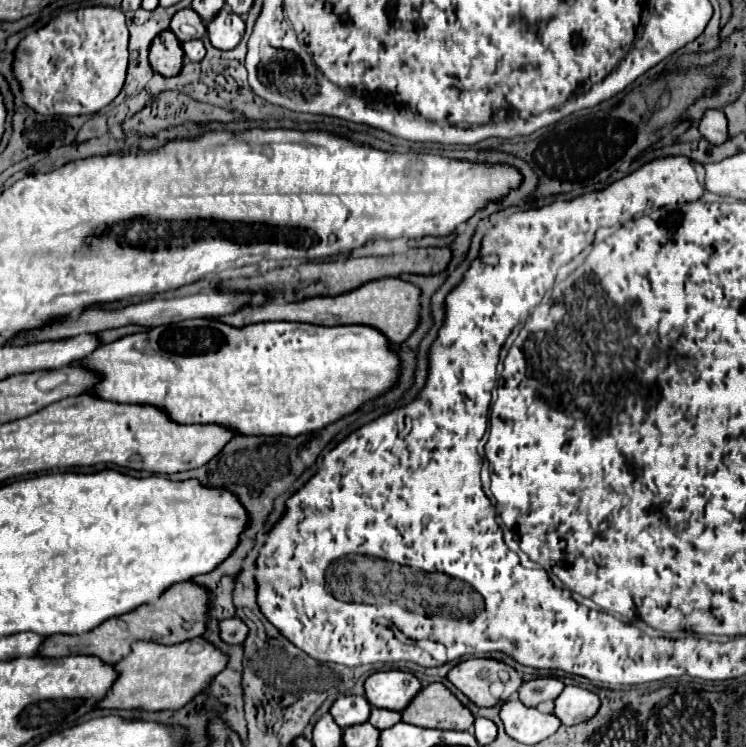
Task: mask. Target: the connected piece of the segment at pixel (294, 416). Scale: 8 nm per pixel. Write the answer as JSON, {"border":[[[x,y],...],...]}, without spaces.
{"border":[[[188,319],[188,321],[162,325],[162,327],[148,329],[144,333],[122,337],[114,343],[100,345],[94,353],[90,353],[88,357],[84,357],[84,361],[78,361],[78,363],[92,365],[92,369],[100,369],[100,373],[104,373],[104,381],[100,381],[100,385],[96,389],[88,389],[88,393],[92,393],[100,399],[116,401],[116,403],[132,403],[132,405],[140,405],[140,403],[152,405],[152,407],[164,409],[164,413],[170,413],[172,421],[184,423],[184,425],[212,423],[212,425],[220,425],[226,429],[232,427],[232,431],[236,435],[290,435],[290,437],[322,429],[322,427],[338,421],[340,417],[354,413],[364,401],[374,399],[380,393],[388,391],[396,383],[398,373],[400,373],[400,359],[394,351],[388,349],[386,337],[380,331],[364,327],[364,325],[320,327],[320,325],[306,325],[306,323],[256,323],[256,325],[246,325],[242,329],[236,329],[236,327],[224,325],[220,321],[210,321],[210,319]]]}

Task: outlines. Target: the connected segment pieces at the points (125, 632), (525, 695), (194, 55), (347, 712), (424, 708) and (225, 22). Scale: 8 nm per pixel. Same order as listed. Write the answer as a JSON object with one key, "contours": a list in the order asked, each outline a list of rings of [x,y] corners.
{"contours":[[[[192,581],[176,583],[168,587],[158,601],[140,605],[132,613],[108,619],[108,625],[98,625],[96,629],[82,635],[52,635],[42,643],[38,657],[64,657],[64,655],[94,655],[104,663],[116,663],[130,653],[134,641],[154,641],[160,645],[176,645],[192,637],[200,637],[206,629],[208,611],[208,591]]],[[[552,677],[532,679],[532,681],[522,683],[522,687],[518,689],[518,699],[520,699],[526,707],[536,707],[536,705],[542,703],[542,701],[556,699],[562,689],[564,689],[564,685],[562,685],[558,679],[552,679]]],[[[200,39],[182,43],[182,49],[184,49],[184,55],[186,55],[190,61],[200,61],[200,59],[204,57],[204,53],[206,53],[206,49],[204,49],[204,45],[202,45]]],[[[342,695],[330,707],[330,715],[342,729],[368,721],[370,711],[372,705],[366,701],[366,697],[358,697],[358,695]]],[[[432,683],[408,703],[402,721],[430,729],[468,731],[474,725],[474,715],[442,683]]],[[[224,5],[224,9],[220,9],[218,15],[206,23],[206,31],[216,49],[234,49],[242,39],[244,21]]]]}

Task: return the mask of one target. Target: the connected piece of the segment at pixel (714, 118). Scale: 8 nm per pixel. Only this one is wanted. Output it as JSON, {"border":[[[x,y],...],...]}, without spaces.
{"border":[[[706,109],[702,121],[700,121],[700,133],[706,141],[720,145],[728,139],[728,127],[726,127],[726,115],[720,109]]]}

